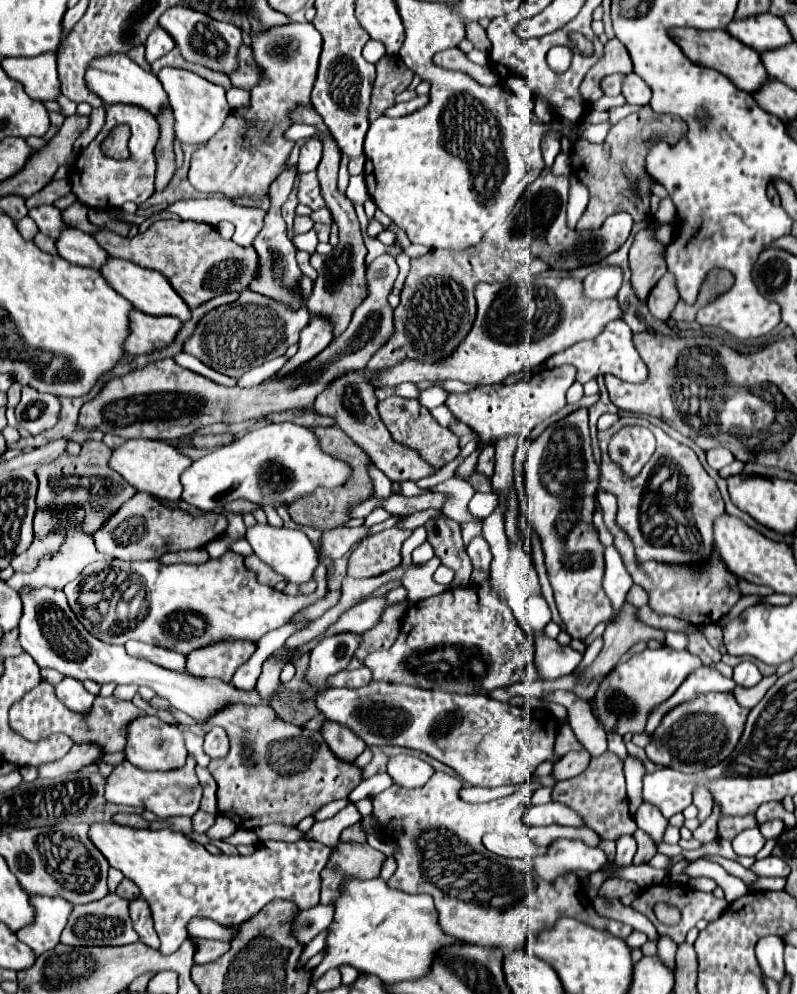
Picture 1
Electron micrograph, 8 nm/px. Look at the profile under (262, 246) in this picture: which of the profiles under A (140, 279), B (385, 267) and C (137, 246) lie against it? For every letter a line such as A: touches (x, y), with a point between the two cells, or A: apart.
A: apart
B: apart
C: touches (258, 266)

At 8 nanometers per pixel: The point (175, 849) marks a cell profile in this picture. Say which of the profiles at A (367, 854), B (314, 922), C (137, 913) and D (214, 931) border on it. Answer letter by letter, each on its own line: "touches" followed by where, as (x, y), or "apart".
A: touches (320, 875)
B: touches (308, 908)
C: touches (152, 920)
D: touches (206, 918)

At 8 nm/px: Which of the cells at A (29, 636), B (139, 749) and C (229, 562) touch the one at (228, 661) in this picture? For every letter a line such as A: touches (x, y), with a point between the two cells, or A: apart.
A: touches (210, 677)
B: apart
C: touches (221, 640)

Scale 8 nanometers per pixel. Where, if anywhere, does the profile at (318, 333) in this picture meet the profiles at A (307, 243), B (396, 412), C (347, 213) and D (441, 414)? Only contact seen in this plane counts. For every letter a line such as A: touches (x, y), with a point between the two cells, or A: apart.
A: apart
B: apart
C: touches (329, 321)
D: apart

